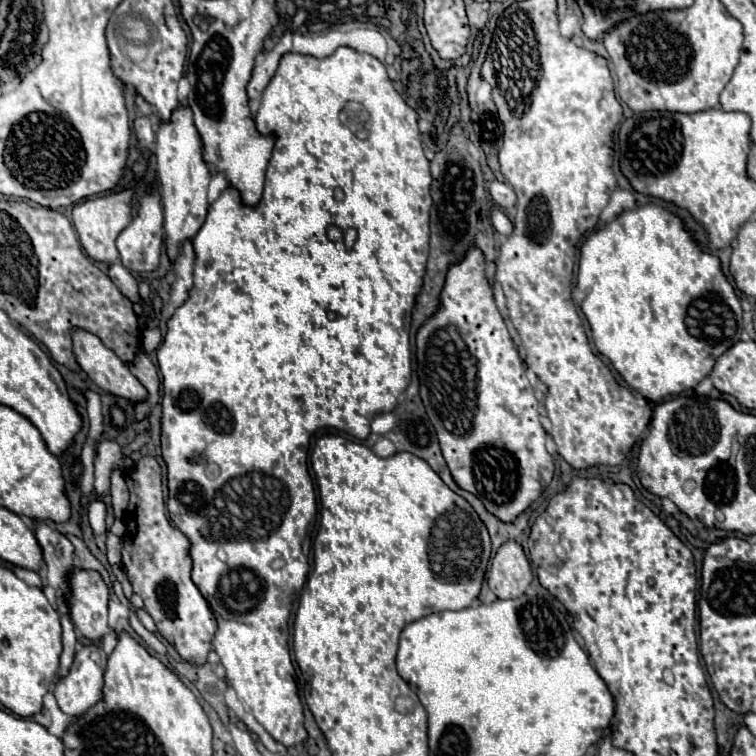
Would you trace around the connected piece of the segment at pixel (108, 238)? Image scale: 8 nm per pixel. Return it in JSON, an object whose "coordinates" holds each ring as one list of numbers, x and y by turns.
{"coordinates":[[127,187,127,189,111,193,107,197,89,199,89,201,83,201,83,203,73,207,73,225,75,225,75,231,79,235,79,243,85,249,85,253,89,257,93,257,95,261,111,265,119,259,115,239,127,227,127,223,131,219,131,209,129,209,131,197,133,197,133,189]]}

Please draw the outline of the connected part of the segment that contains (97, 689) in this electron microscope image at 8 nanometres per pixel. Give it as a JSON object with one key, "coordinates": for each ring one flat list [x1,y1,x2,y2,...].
{"coordinates":[[85,645,77,651,67,677,55,683,55,699,63,713,81,717,103,699,107,655,99,645]]}

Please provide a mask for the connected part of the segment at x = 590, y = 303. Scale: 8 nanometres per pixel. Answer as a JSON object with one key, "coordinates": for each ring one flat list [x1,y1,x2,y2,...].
{"coordinates":[[653,203,643,205,643,207,635,207,631,211,623,211,613,223,609,223,603,229,595,231,593,235,589,235,589,239,581,247,577,289,585,293,585,299,581,303,581,311,583,311,583,315,589,321,591,335,593,335,593,343,595,343,597,351,611,361,611,365,615,367,615,371,623,377,623,381,631,389,639,391,645,399,649,399,653,403,659,403,659,401,663,401,663,397,669,397,669,395,681,395,687,389,695,389,701,379,709,377,709,373,715,367,715,361,723,353,727,353,741,339,741,333,743,333,743,311,741,311,741,303,739,303,739,299,737,299,735,289,731,287,731,283,723,277,719,259,715,255,703,253,697,247,697,243,691,239,691,233,687,233,683,229,683,223,681,223,681,219,677,215,673,215,667,209,663,209,659,205,653,205]]}

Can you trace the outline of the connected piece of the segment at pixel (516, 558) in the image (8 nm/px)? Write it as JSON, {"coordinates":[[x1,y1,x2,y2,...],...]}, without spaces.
{"coordinates":[[507,541,507,545,501,545,487,577,489,589,499,599,513,599,525,593,525,589,531,585,531,579,533,571,523,553,523,547,515,541]]}

